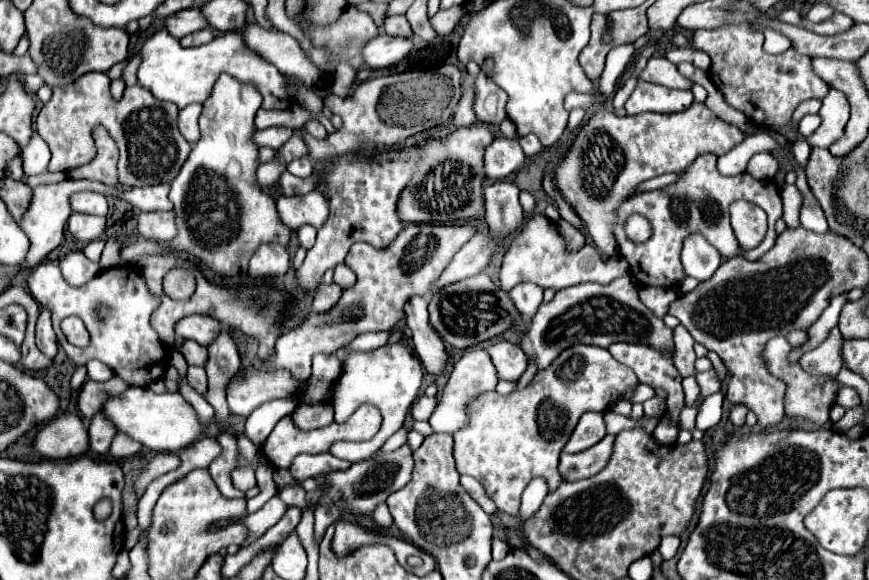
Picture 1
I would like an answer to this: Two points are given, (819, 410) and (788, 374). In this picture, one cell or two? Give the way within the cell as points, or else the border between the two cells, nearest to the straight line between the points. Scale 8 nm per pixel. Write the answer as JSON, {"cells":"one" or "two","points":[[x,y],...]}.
{"cells":"one","points":[[807,407]]}

